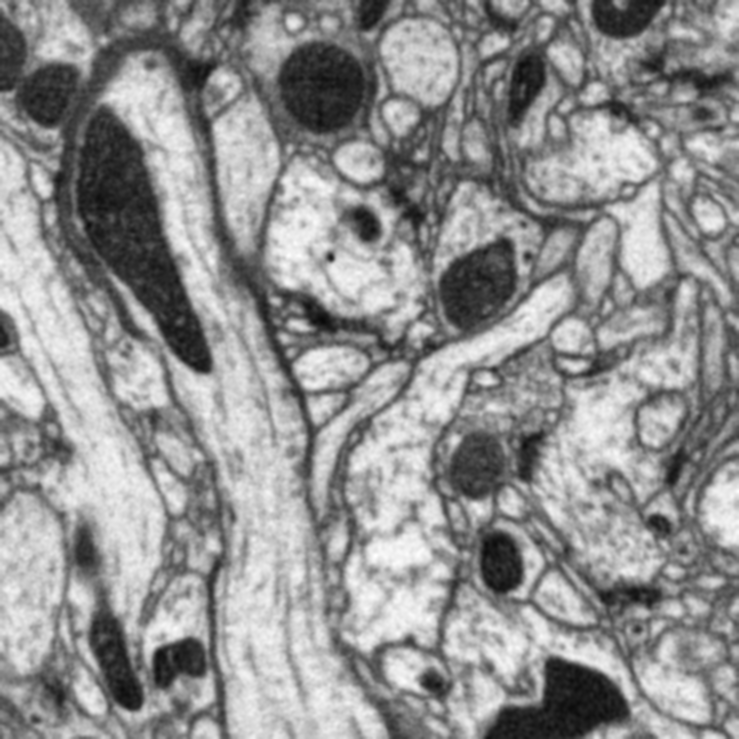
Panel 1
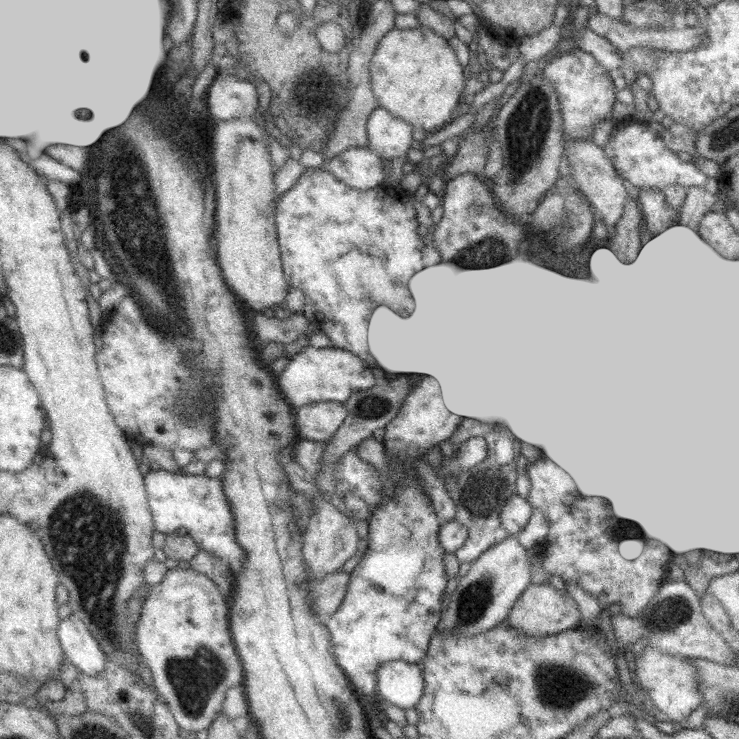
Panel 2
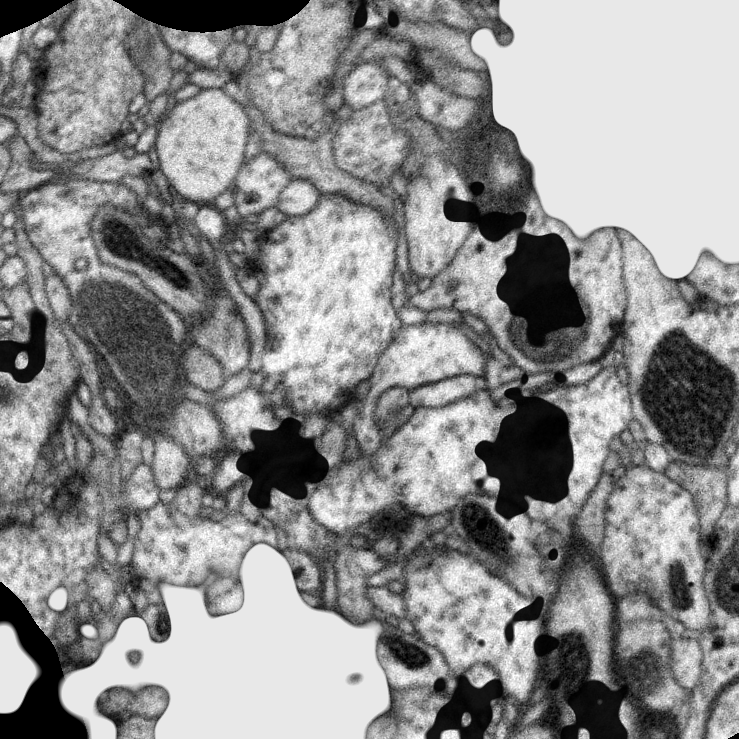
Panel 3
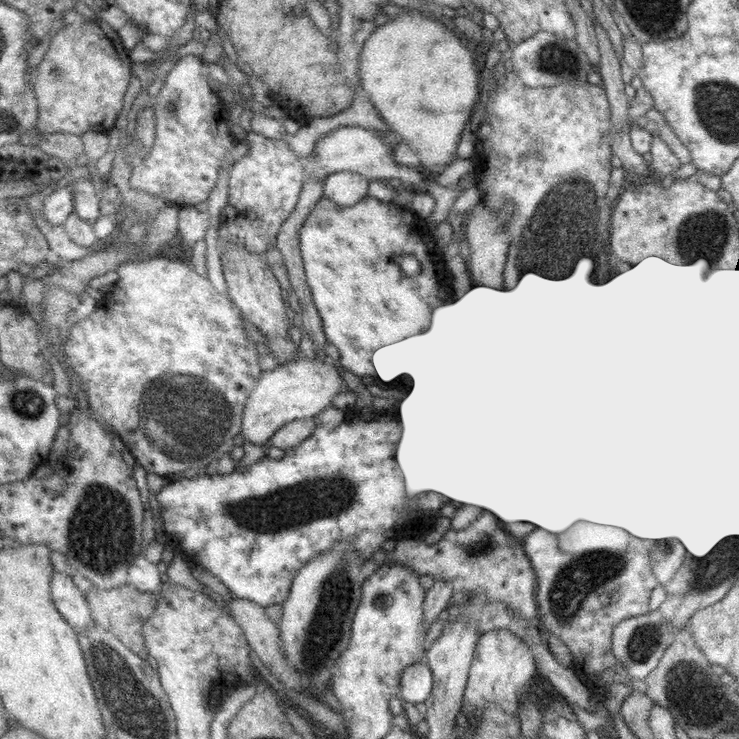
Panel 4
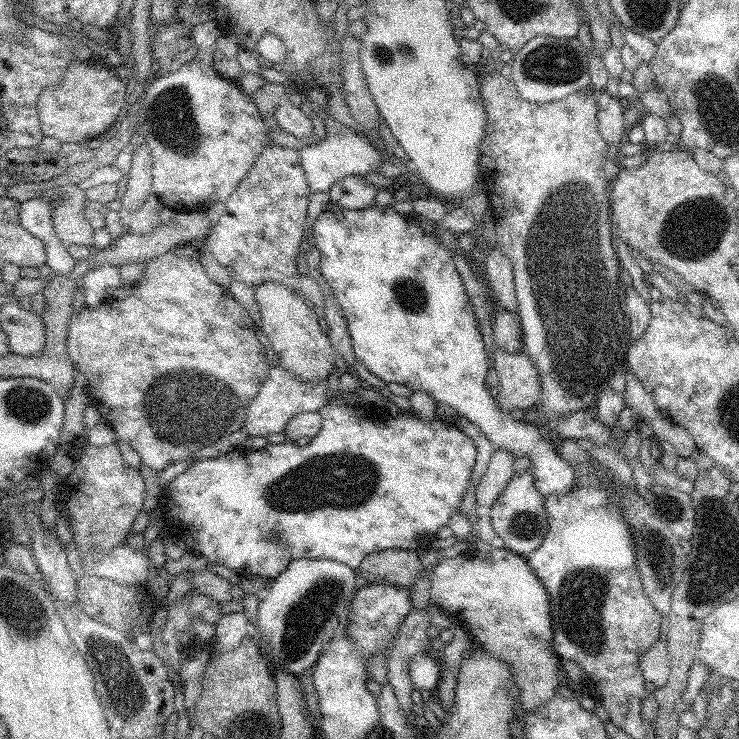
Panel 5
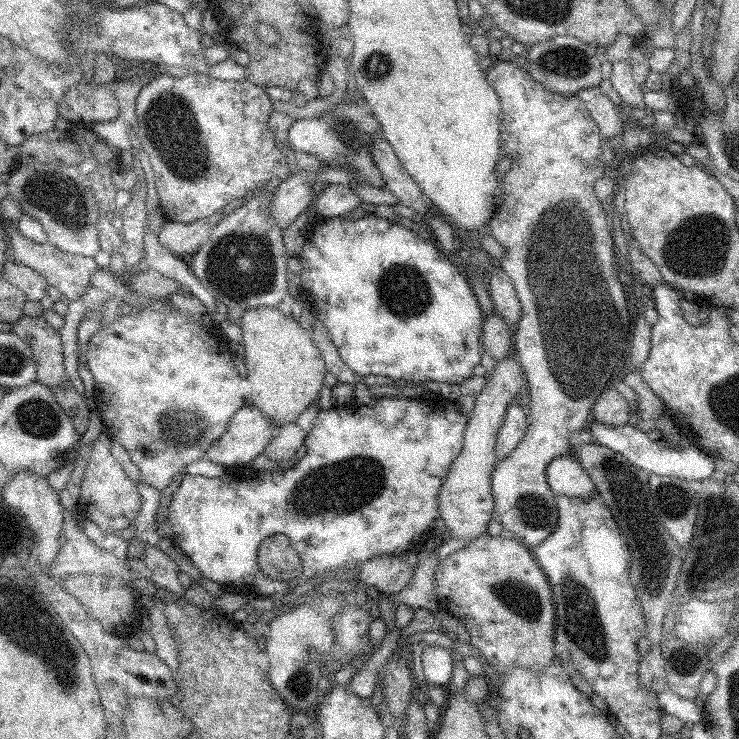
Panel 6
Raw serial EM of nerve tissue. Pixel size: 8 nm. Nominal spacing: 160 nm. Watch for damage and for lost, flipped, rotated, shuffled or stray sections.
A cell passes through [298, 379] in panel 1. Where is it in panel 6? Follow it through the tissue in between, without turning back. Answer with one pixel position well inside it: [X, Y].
[249, 432]

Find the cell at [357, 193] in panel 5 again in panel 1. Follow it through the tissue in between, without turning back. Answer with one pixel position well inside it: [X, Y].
[361, 162]

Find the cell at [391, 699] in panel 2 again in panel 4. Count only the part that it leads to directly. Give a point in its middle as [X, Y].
[416, 682]

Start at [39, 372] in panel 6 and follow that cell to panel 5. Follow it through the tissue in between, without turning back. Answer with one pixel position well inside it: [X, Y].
[25, 336]

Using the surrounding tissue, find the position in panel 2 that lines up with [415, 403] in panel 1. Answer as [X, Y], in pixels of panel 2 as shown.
[422, 417]

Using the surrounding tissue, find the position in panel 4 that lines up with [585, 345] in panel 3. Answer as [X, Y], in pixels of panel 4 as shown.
[163, 446]

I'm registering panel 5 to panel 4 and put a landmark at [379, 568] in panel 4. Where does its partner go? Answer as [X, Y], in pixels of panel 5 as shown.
[375, 563]

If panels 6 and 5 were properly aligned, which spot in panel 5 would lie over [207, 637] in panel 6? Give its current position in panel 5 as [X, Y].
[203, 623]

